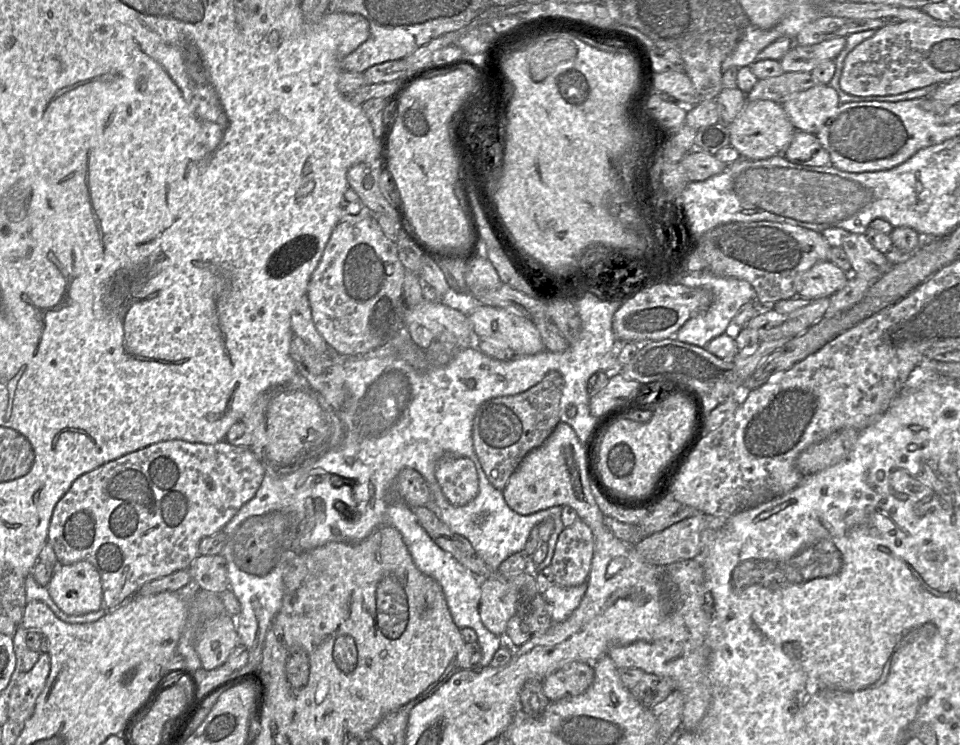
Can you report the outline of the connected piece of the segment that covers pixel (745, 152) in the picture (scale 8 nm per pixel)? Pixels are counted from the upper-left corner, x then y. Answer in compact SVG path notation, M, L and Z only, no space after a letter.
M771 100L747 101L742 111L728 125L728 130L730 145L739 152L741 158L749 160L783 154L796 131L781 103Z

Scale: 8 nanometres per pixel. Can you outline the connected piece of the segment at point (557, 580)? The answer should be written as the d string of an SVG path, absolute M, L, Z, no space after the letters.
M578 519L558 537L550 564L554 584L569 588L587 582L593 554L593 533L585 522Z

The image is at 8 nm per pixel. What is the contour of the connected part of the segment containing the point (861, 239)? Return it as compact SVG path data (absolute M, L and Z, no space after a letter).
M850 233L842 242L850 263L851 274L877 281L892 267L886 255L875 249L864 234Z

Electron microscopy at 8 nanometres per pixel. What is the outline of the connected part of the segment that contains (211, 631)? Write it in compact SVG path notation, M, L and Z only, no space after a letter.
M221 615L205 623L195 648L202 668L213 670L222 666L237 644L235 617Z

